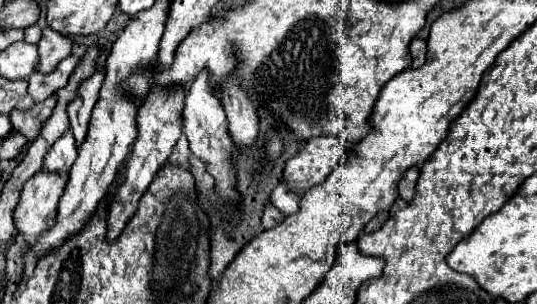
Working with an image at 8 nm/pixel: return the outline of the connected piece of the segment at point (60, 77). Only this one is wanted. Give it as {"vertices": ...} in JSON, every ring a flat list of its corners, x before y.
{"vertices":[[69,55,65,61,57,65,55,71,51,73,33,73,29,77,29,95,33,97,35,103,45,101,49,95,59,91,61,87,67,85,69,75,73,73,73,67,79,63,79,57]]}

